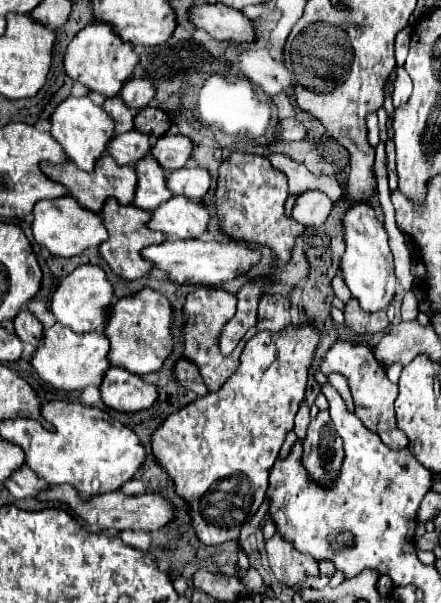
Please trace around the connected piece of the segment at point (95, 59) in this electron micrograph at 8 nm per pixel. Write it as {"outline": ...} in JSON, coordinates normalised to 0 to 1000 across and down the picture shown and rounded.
{"outline":[[[209,33],[195,46],[186,46],[168,66],[154,73],[145,90],[145,116],[159,123],[163,133],[186,136],[209,153],[222,153],[231,159],[263,159],[281,139],[299,126],[304,109],[313,106],[313,93],[299,80],[299,73],[277,70],[259,53],[249,40]]]}

